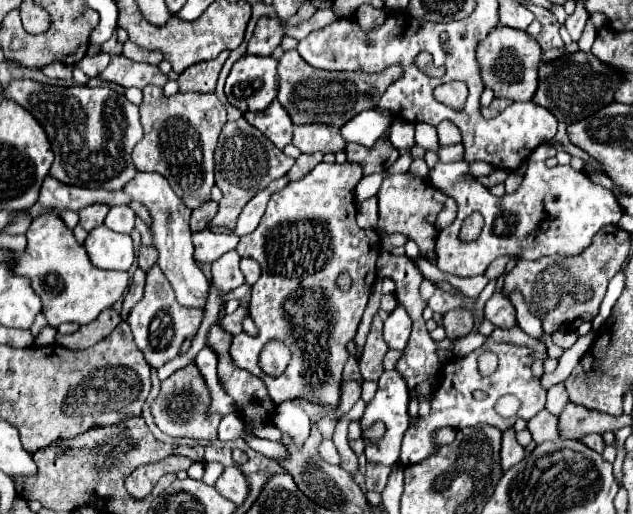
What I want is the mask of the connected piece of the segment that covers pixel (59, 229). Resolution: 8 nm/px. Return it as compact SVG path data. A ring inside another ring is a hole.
M54 213L38 215L26 231L28 247L24 255L16 253L18 275L32 281L34 291L42 299L42 313L52 327L62 323L92 323L104 309L124 297L130 277L126 271L104 271L90 263L86 249L76 243L72 231Z

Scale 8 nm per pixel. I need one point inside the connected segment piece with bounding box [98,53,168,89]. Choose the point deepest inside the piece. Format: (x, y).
(121, 70)

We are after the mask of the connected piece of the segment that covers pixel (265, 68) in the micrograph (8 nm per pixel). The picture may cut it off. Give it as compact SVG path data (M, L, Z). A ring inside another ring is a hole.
M240 57L226 79L226 97L230 105L242 113L264 111L278 93L276 65L278 63L272 57Z

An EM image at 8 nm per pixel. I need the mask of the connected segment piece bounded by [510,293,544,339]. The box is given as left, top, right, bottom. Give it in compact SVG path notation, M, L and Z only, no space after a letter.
M512 293L510 295L510 301L512 301L512 305L516 307L516 317L518 317L518 327L522 329L522 331L526 331L530 337L534 337L534 339L540 339L540 337L544 337L544 331L542 331L542 323L528 311L528 307L526 307L526 303L524 303L524 299L522 299L522 295L518 295L518 293Z

